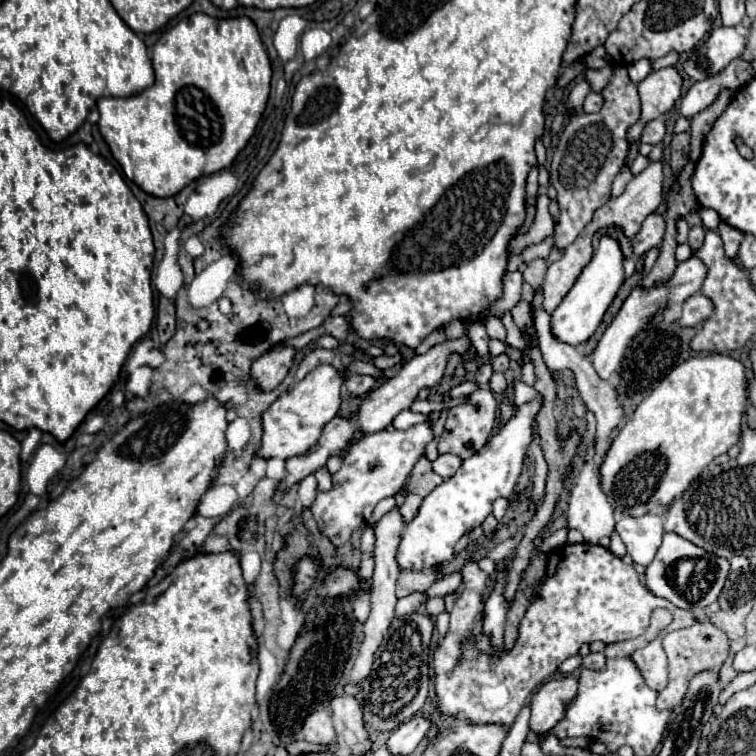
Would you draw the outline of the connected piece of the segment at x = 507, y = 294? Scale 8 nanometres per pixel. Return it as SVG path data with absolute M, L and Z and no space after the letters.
M520 271L506 273L506 277L504 277L504 297L492 303L486 317L490 317L490 315L500 317L502 313L510 311L520 301L520 291L522 291L522 273Z

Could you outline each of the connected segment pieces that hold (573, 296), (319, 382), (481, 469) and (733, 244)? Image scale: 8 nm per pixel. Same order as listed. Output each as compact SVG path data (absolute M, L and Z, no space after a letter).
M602 237L600 247L596 249L592 261L584 267L584 271L576 279L574 287L568 291L568 295L562 299L562 303L552 313L550 327L552 327L552 335L558 341L576 347L576 345L586 343L586 339L590 339L590 335L600 325L606 309L610 307L614 295L618 293L618 289L620 289L620 285L624 281L622 261L624 261L624 257L622 257L618 241L612 239L612 237Z
M320 365L312 369L300 383L296 383L290 391L282 393L260 417L262 421L262 443L256 451L256 457L270 459L288 459L306 453L316 445L324 425L334 419L340 409L340 387L342 379L332 365Z
M542 397L518 407L514 421L504 425L488 443L474 455L462 461L462 467L448 479L444 479L434 491L426 495L416 517L402 529L402 539L396 551L396 563L400 571L422 571L432 565L446 565L454 557L454 545L458 539L484 523L492 513L492 503L498 497L510 497L522 471L522 457L528 453L532 441L532 425L542 405Z
M720 223L718 233L720 233L722 241L724 241L726 257L736 257L736 253L738 253L738 247L740 247L740 241L742 241L744 233L742 233L742 231L738 231L738 229L734 229L734 227L730 227L730 225L726 225L726 223Z

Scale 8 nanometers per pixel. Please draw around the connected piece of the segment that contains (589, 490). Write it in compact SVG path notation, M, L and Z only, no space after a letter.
M591 411L586 412L587 430L583 436L585 446L585 464L582 467L582 473L578 473L578 477L574 477L574 487L570 491L570 501L568 501L568 523L564 529L558 529L556 533L552 533L550 537L546 537L542 541L542 551L548 553L550 549L556 549L558 545L566 543L568 531L570 529L578 529L584 535L586 543L598 543L600 537L610 537L614 533L614 509L612 505L606 501L606 495L602 493L602 489L598 489L598 469L594 467L595 455L595 435L596 435L596 419Z

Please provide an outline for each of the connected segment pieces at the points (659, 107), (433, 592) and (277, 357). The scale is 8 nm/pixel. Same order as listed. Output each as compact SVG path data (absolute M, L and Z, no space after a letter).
M664 67L660 71L652 71L646 79L638 83L638 95L640 95L640 105L642 105L642 117L638 123L634 123L628 129L628 157L626 165L632 165L632 161L638 155L638 143L640 143L640 133L644 125L652 119L658 119L664 115L678 99L682 93L682 77L674 67Z
M454 571L454 573L450 573L450 575L438 579L426 593L428 593L428 597L444 597L446 593L456 591L458 585L460 585L460 581L462 581L462 575Z
M274 347L274 349L266 351L264 355L260 355L252 363L252 367L250 367L250 379L262 391L276 389L282 383L282 379L286 377L288 369L292 367L294 353L296 351L292 347L288 347L288 349Z

